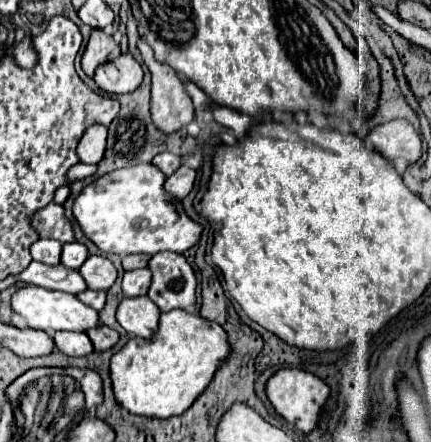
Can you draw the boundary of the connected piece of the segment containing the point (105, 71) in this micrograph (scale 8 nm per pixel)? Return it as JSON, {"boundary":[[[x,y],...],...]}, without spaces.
{"boundary":[[[123,53],[117,59],[97,67],[93,81],[105,93],[131,93],[141,85],[143,69],[129,53]]]}

